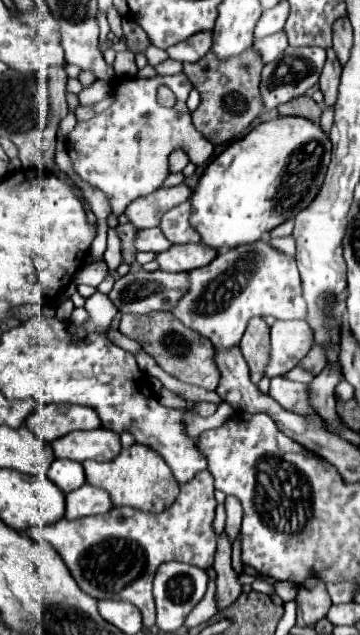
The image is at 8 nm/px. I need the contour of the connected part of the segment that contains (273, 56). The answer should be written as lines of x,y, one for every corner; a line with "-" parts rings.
277,32
273,36
267,36
263,40
257,40
253,44
253,48
261,56
263,64
275,62
283,54
283,50
287,48
287,36
285,36
285,32

